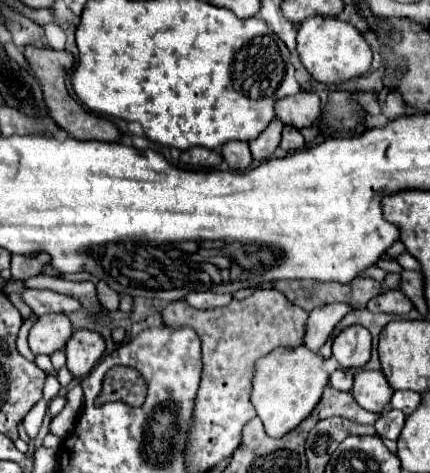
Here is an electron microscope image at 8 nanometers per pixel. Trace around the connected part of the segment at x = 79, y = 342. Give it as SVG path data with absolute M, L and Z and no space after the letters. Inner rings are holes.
M76 330L66 344L66 368L80 380L92 372L104 354L104 338L92 330Z

